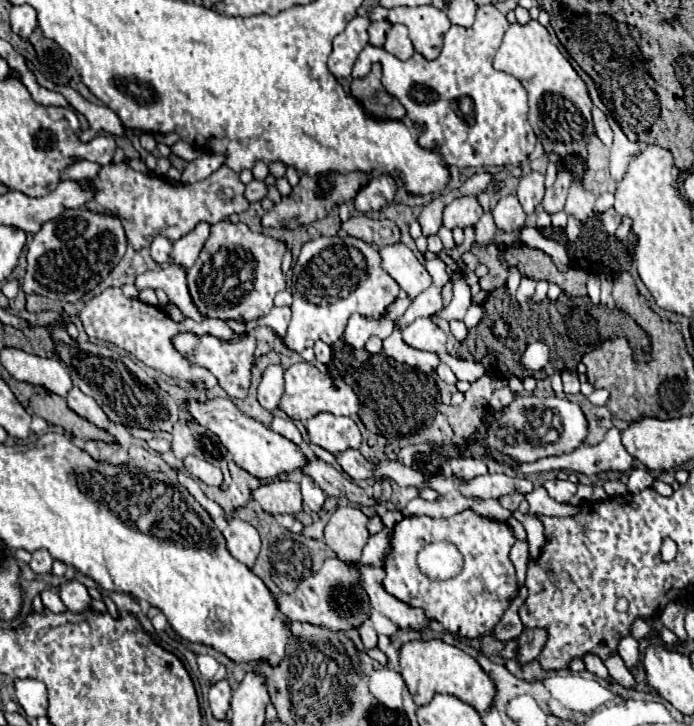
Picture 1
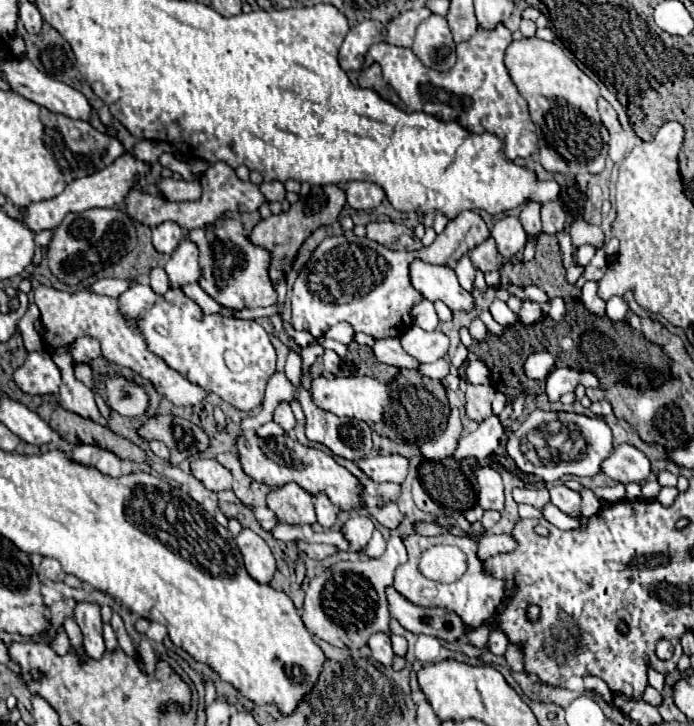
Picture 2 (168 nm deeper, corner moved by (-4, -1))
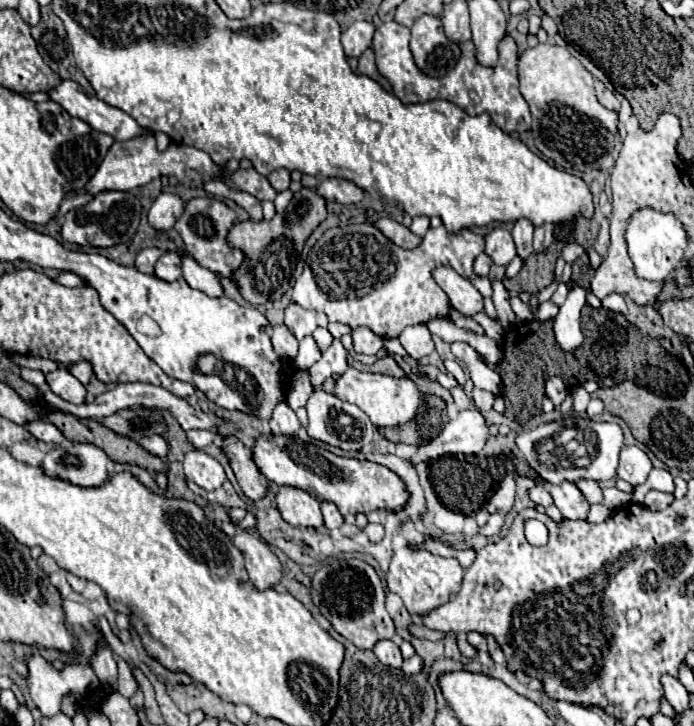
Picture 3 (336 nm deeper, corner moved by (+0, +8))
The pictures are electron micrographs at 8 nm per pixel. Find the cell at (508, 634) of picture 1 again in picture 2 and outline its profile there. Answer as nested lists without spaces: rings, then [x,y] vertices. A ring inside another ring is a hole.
[[[490,631],[488,635],[488,651],[492,651],[494,655],[504,655],[508,647],[508,637],[502,631]]]

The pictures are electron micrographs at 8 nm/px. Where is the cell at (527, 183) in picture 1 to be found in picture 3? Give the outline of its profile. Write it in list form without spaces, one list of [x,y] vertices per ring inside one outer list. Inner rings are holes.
[[[520,218],[520,220],[514,222],[512,236],[514,236],[514,242],[516,242],[518,256],[522,260],[526,260],[532,254],[532,234],[534,234],[534,226],[528,218]]]

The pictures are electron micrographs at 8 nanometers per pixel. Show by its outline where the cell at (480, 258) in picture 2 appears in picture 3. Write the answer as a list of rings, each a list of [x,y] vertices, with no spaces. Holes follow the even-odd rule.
[[[482,252],[482,254],[474,260],[474,274],[478,274],[478,276],[488,276],[490,266],[492,266],[492,258],[490,258],[486,252]]]

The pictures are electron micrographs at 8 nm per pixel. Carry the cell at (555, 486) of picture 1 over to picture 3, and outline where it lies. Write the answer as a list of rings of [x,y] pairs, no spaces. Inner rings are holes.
[[[572,482],[552,484],[550,494],[552,494],[556,508],[562,512],[564,518],[568,518],[568,520],[584,520],[586,518],[588,502],[584,500],[582,492]]]

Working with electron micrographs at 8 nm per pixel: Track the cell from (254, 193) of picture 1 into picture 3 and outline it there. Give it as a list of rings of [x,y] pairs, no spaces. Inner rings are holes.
[[[274,170],[270,176],[268,176],[268,182],[272,184],[272,188],[276,192],[282,192],[290,186],[290,172],[288,170]]]

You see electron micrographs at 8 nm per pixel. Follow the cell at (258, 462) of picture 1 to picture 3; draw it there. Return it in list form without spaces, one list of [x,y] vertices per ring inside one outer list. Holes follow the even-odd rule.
[[[258,436],[252,446],[252,458],[258,470],[278,486],[294,486],[302,488],[308,494],[312,494],[318,502],[328,500],[334,502],[342,516],[348,514],[368,514],[376,508],[384,510],[400,510],[408,494],[404,490],[402,480],[390,472],[388,468],[368,462],[368,460],[356,460],[356,458],[340,458],[326,448],[320,448],[316,444],[304,442],[296,436]]]

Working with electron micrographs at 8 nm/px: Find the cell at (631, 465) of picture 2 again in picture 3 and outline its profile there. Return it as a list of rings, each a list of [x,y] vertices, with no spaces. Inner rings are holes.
[[[624,446],[620,450],[618,478],[630,482],[632,486],[638,486],[646,482],[650,470],[652,470],[652,462],[644,450],[640,450],[638,446]]]

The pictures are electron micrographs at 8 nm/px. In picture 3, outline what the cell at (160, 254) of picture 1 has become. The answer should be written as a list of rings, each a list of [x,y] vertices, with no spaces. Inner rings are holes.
[[[162,192],[162,194],[154,200],[154,204],[152,204],[150,212],[148,212],[148,222],[150,222],[150,226],[152,226],[154,230],[166,232],[166,230],[174,228],[174,224],[176,224],[178,218],[182,216],[182,212],[184,212],[184,204],[182,204],[180,196]]]

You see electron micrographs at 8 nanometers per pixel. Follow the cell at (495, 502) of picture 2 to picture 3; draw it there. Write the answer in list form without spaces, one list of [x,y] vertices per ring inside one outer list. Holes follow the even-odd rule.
[[[504,474],[504,478],[500,480],[500,486],[494,490],[494,494],[490,496],[490,500],[486,502],[486,510],[490,512],[490,514],[494,514],[494,512],[500,512],[500,514],[506,514],[510,508],[512,508],[512,504],[514,504],[514,480],[512,480],[512,476],[508,476],[508,474]]]

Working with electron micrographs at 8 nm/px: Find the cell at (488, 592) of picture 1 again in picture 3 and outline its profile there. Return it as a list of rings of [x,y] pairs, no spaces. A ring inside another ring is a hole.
[[[400,548],[392,554],[390,568],[384,576],[386,586],[390,592],[398,594],[410,614],[426,614],[428,610],[434,610],[450,600],[450,596],[456,596],[462,588],[462,576],[464,570],[456,558],[440,558],[432,556],[428,550],[412,552],[410,548]]]

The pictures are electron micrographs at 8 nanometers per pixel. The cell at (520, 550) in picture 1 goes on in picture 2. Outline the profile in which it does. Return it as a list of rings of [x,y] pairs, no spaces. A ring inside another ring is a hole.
[[[494,617],[490,621],[486,621],[482,627],[470,631],[466,637],[468,637],[468,643],[478,647],[478,649],[486,649],[486,643],[488,643],[488,635],[490,635],[490,623],[494,623]]]

